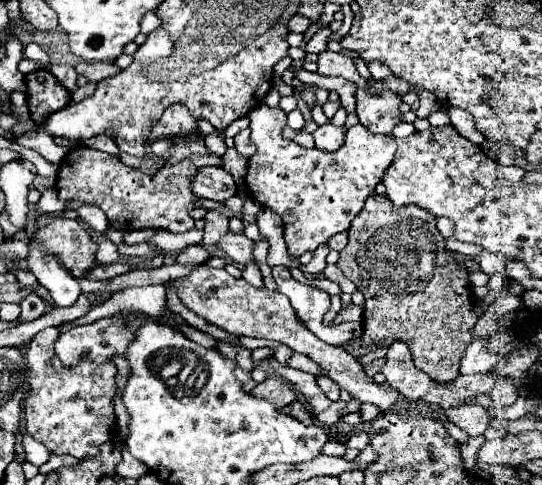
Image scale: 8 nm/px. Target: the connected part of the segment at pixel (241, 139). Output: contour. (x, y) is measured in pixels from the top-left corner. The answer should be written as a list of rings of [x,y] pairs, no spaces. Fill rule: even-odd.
[[[243,129],[235,135],[235,149],[245,157],[253,155],[253,145],[249,143],[249,129]]]

